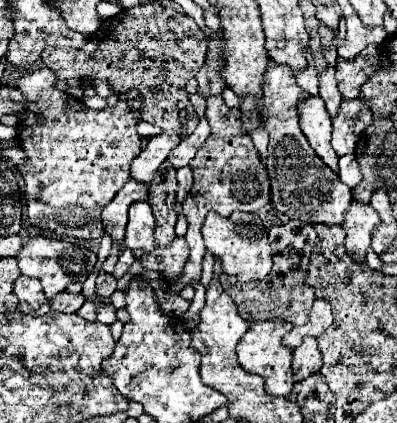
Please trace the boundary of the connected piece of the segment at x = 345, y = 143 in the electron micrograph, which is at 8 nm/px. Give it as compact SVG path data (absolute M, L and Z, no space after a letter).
M360 98L340 104L338 116L336 116L336 120L332 120L332 126L334 126L332 148L334 148L334 152L338 156L344 156L344 154L354 152L356 142L358 142L358 138L354 134L354 124L356 124L358 114L362 110L370 110L370 106L364 100L360 100Z

